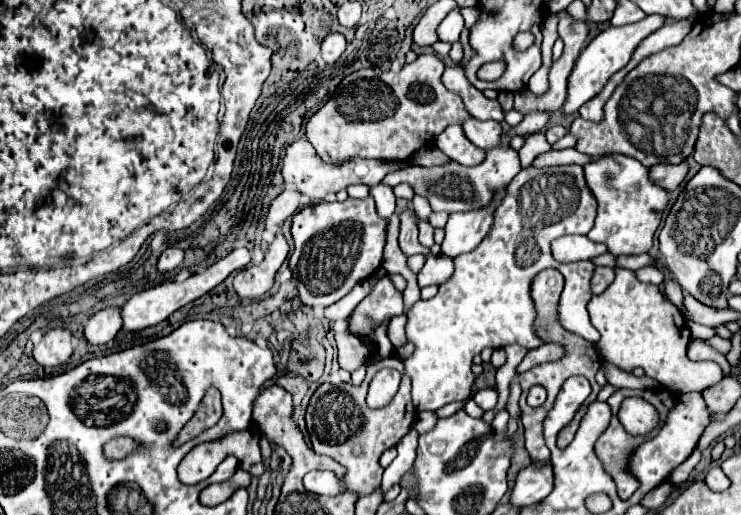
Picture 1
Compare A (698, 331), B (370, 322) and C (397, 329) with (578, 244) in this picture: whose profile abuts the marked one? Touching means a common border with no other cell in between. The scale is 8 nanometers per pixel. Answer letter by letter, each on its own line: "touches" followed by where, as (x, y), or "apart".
A: apart
B: apart
C: apart

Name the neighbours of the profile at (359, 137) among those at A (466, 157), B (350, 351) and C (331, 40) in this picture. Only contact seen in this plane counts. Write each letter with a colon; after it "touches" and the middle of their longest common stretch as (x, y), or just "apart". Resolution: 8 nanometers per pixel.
A: touches (444, 131)
B: apart
C: apart

